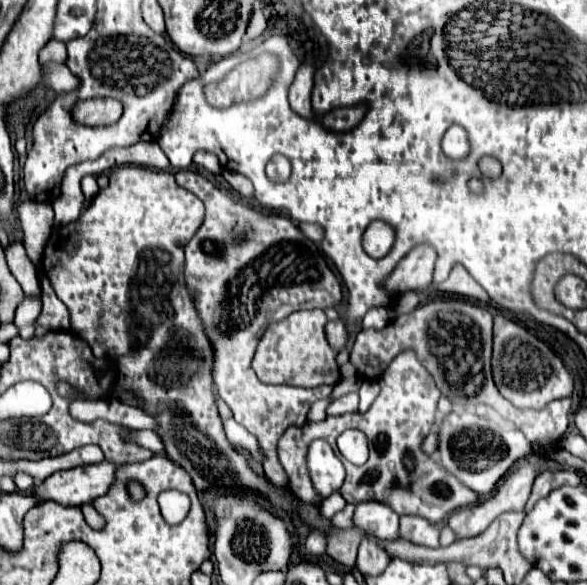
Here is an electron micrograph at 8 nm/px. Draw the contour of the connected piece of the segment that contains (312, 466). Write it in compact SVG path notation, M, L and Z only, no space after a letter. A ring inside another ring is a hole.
M315 439L315 443L307 447L307 471L321 499L337 491L345 479L345 467L325 439Z

